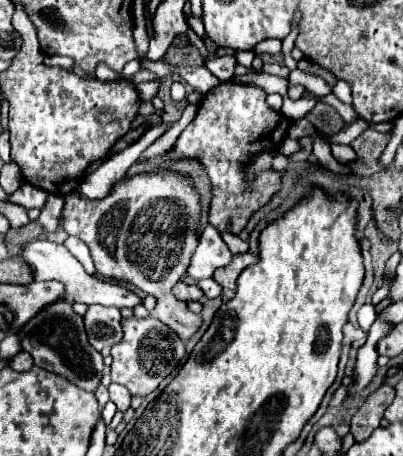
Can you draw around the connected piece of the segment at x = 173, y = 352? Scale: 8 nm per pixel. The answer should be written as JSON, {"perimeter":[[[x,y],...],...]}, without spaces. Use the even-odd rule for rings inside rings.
{"perimeter":[[[156,317],[122,319],[122,331],[124,331],[122,341],[118,345],[114,345],[110,351],[110,355],[114,359],[110,377],[114,383],[124,385],[132,395],[144,397],[144,395],[152,393],[154,389],[158,389],[160,381],[178,369],[178,365],[186,353],[184,343],[182,343],[182,339],[178,339],[178,335],[174,335],[174,331],[170,331],[170,327],[160,323],[160,319],[156,319]]]}

